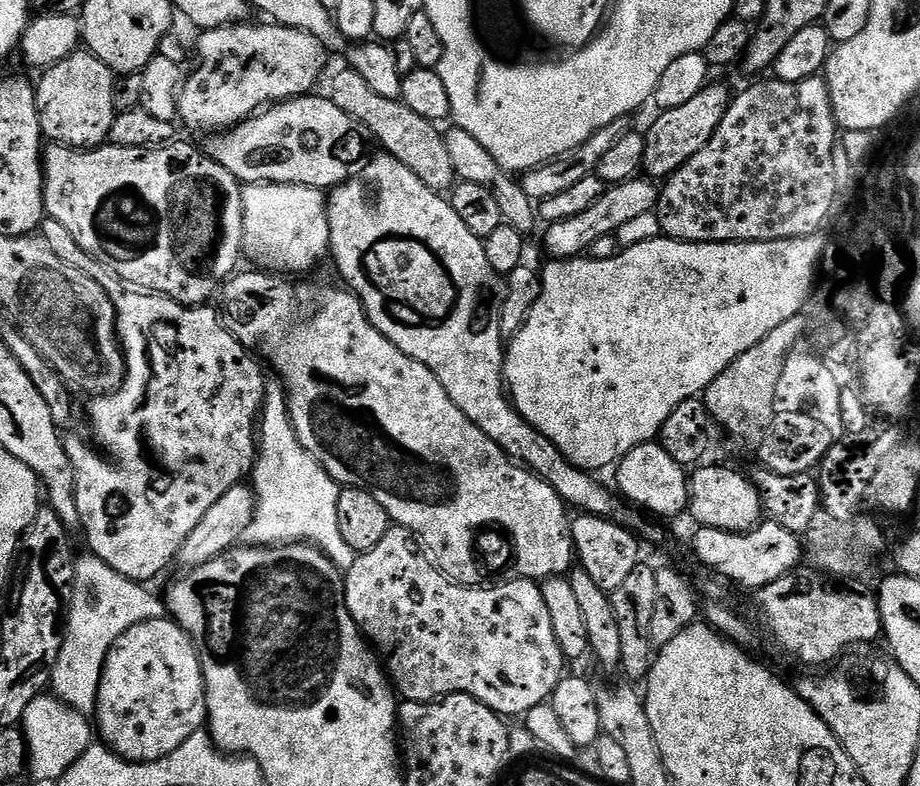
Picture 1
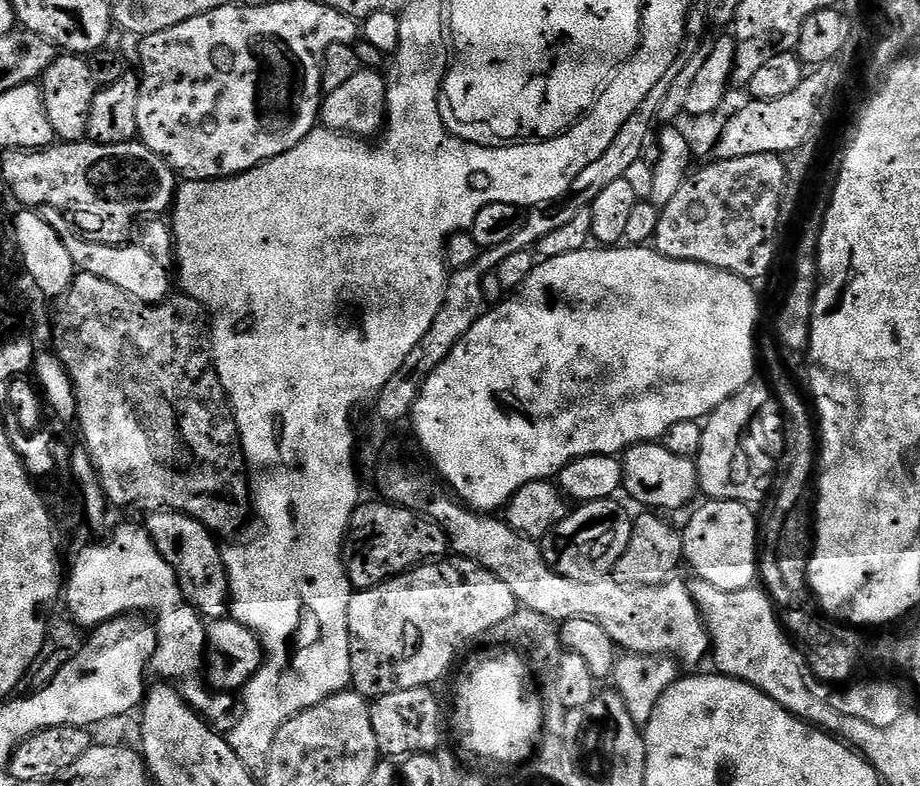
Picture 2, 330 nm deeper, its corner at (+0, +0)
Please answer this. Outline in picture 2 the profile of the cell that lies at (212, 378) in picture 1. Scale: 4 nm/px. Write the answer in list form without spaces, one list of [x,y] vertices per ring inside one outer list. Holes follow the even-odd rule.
[[[41,208],[39,213],[50,226],[50,230],[54,230],[58,238],[62,238],[62,246],[66,246],[70,258],[74,258],[77,270],[94,274],[94,278],[102,278],[102,282],[110,282],[110,286],[118,286],[118,290],[126,290],[126,294],[138,298],[138,302],[160,304],[169,299],[169,265],[158,262],[158,258],[154,258],[154,254],[150,254],[150,250],[146,250],[143,243],[104,244],[101,240],[81,234],[77,225],[57,208]]]

